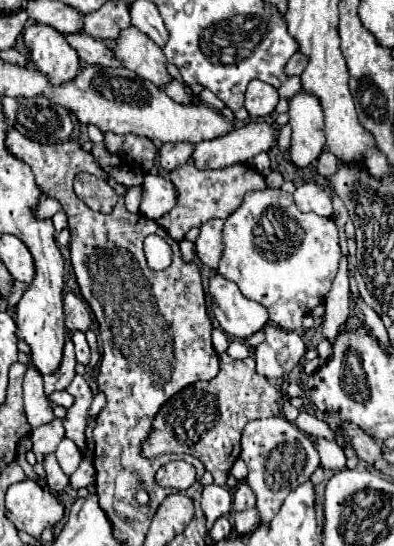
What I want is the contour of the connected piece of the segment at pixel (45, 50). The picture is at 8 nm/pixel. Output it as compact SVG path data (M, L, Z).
M29 25L23 31L23 43L29 53L25 67L47 75L53 87L75 79L79 73L79 57L59 31L45 25Z

